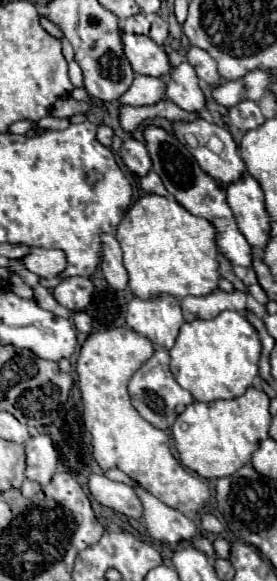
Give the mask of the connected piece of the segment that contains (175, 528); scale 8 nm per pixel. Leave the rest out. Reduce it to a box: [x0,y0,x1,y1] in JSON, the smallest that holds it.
[136,486,216,558]

